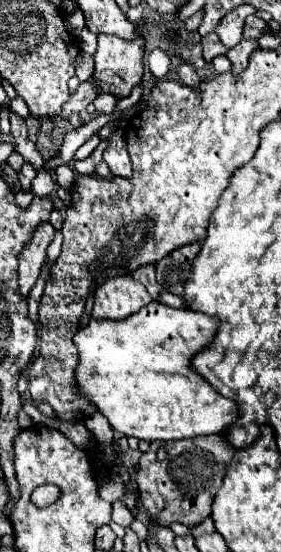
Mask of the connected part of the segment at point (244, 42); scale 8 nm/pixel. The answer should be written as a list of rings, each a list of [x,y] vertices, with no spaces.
[[[241,39],[233,49],[227,51],[227,57],[231,61],[231,73],[233,75],[239,75],[239,71],[243,71],[247,65],[249,65],[249,55],[257,49],[257,39]]]

